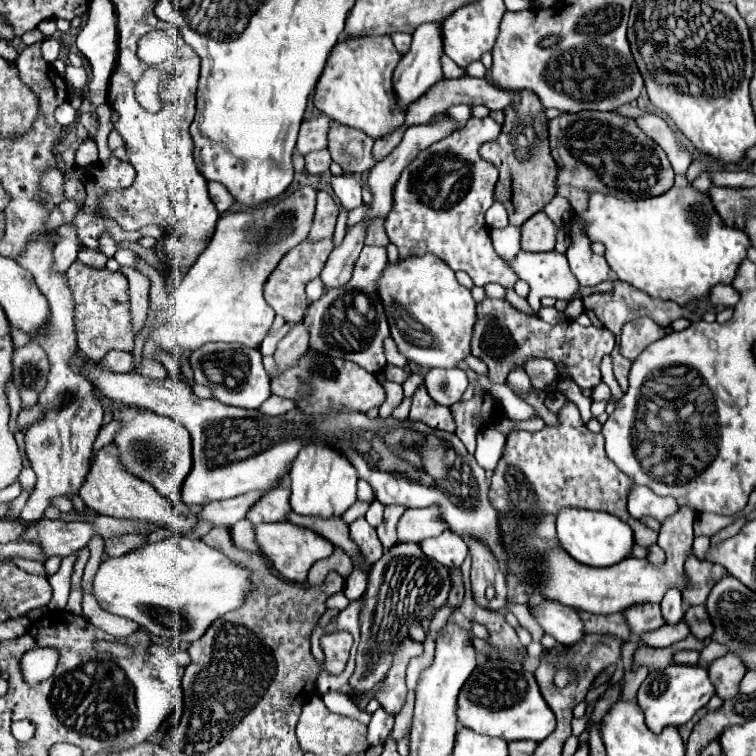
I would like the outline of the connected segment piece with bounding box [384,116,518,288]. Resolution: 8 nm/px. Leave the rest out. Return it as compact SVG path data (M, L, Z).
M490 116L482 120L470 118L464 130L428 146L404 168L394 190L394 208L384 222L386 236L398 248L400 260L430 252L452 270L464 270L476 286L496 282L512 288L516 284L516 272L494 252L484 222L484 214L494 202L492 192L498 180L498 168L482 160L478 150L484 142L498 138L498 134L500 126Z

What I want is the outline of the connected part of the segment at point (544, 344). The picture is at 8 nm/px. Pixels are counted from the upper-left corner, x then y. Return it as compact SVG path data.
M484 298L476 306L478 322L472 336L472 356L480 358L488 366L490 382L504 384L512 366L524 364L526 358L550 358L554 362L564 362L566 370L580 388L594 388L600 382L600 360L614 348L614 336L606 328L580 326L574 320L564 320L560 324L546 324L538 316L528 316L518 312L508 300Z

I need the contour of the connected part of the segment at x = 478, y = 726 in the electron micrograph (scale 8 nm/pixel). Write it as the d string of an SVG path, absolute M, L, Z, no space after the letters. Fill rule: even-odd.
M486 660L484 666L478 666L464 688L458 694L456 708L458 726L470 728L478 734L502 738L506 742L514 740L534 740L542 742L554 728L556 718L540 696L534 674L526 672L520 662L510 660Z

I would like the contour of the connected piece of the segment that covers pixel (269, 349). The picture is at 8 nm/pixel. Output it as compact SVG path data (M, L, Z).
M284 324L276 334L270 334L270 336L266 336L264 338L264 342L260 344L260 352L262 352L262 356L272 356L274 354L274 350L276 350L276 344L288 334L288 330L290 330L290 326L288 324Z

